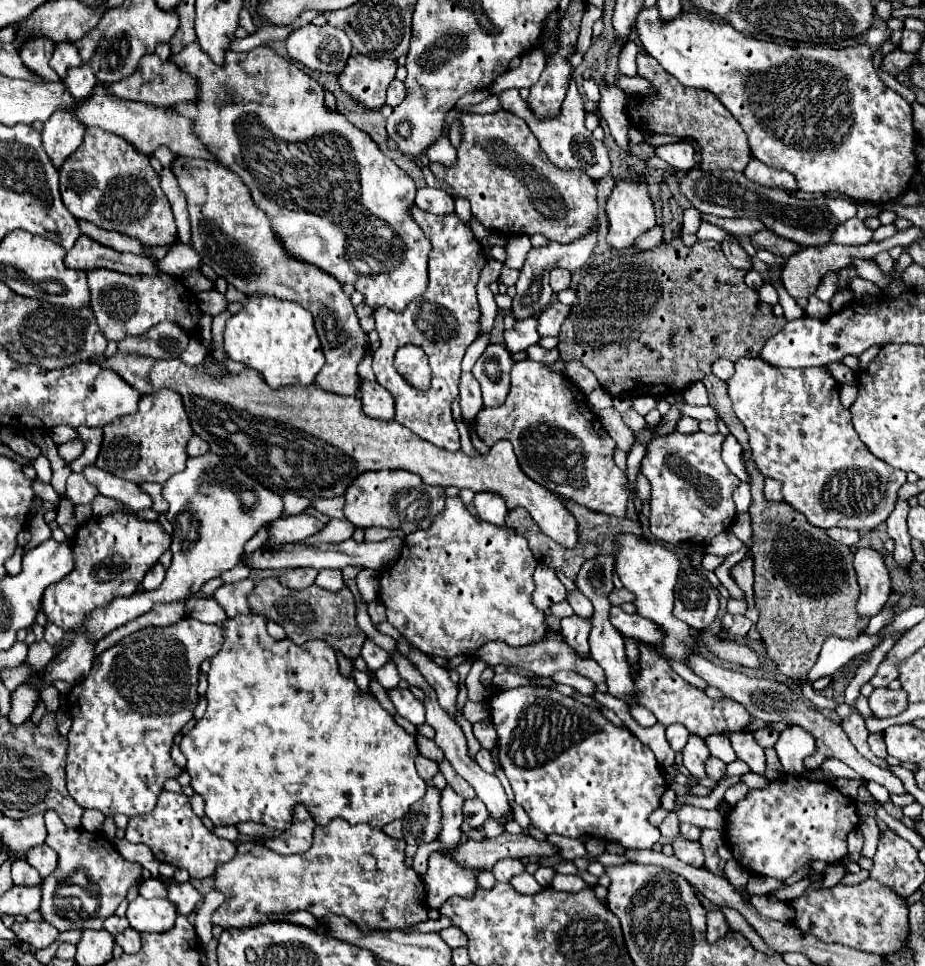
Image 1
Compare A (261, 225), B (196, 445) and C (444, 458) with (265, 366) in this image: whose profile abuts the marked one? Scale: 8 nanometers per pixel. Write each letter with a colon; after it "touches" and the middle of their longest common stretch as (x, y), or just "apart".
A: touches (312, 319)
B: apart
C: touches (276, 388)

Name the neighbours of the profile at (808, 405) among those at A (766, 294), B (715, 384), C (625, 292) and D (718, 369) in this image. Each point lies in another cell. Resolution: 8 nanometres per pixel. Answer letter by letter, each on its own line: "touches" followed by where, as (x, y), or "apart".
A: apart
B: touches (738, 418)
C: touches (746, 357)
D: touches (734, 371)

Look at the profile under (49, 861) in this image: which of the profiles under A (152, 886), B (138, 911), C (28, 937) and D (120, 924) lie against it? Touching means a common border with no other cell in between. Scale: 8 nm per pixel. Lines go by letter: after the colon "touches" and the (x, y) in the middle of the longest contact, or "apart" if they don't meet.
A: apart
B: apart
C: apart
D: apart

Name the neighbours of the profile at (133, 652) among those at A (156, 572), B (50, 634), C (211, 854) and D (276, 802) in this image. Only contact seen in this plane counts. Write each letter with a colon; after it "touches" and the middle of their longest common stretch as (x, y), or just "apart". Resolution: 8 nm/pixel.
A: apart
B: apart
C: touches (148, 812)
D: touches (222, 642)

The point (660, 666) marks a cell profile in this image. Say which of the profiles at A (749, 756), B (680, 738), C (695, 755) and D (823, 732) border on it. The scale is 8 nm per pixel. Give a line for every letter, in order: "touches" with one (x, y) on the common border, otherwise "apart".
A: touches (736, 732)
B: touches (680, 724)
C: touches (697, 735)
D: touches (739, 703)

